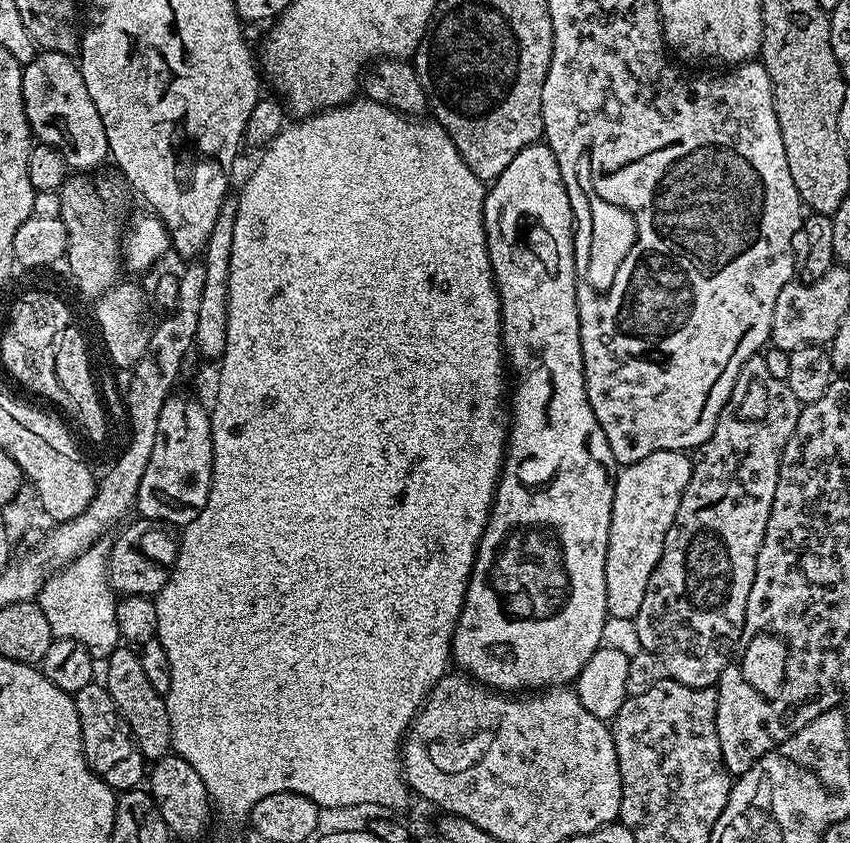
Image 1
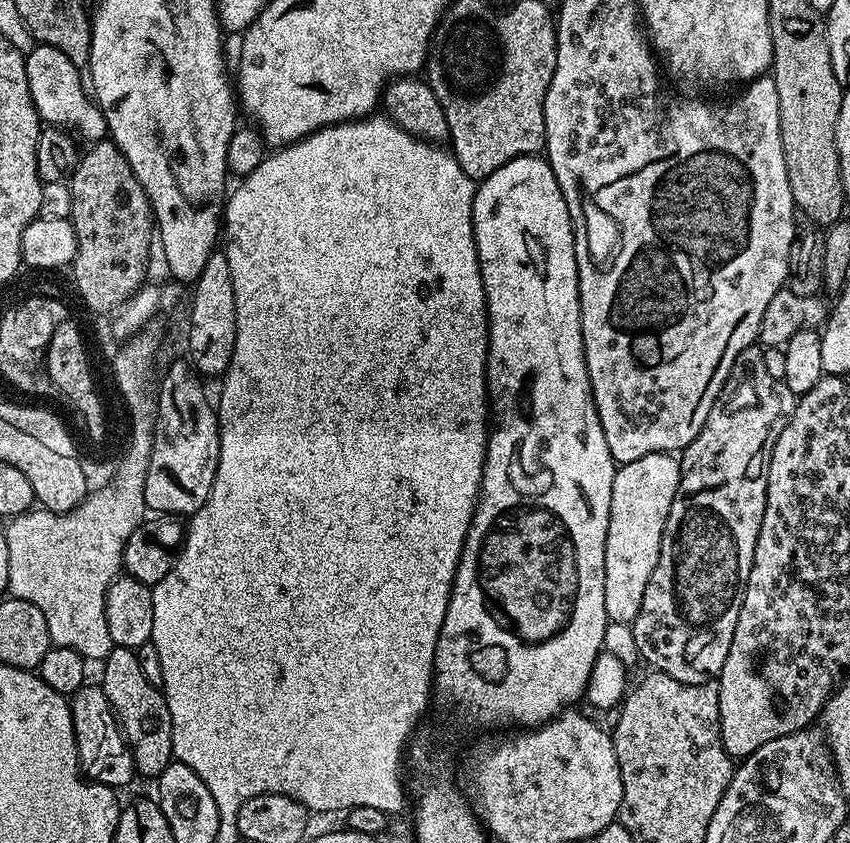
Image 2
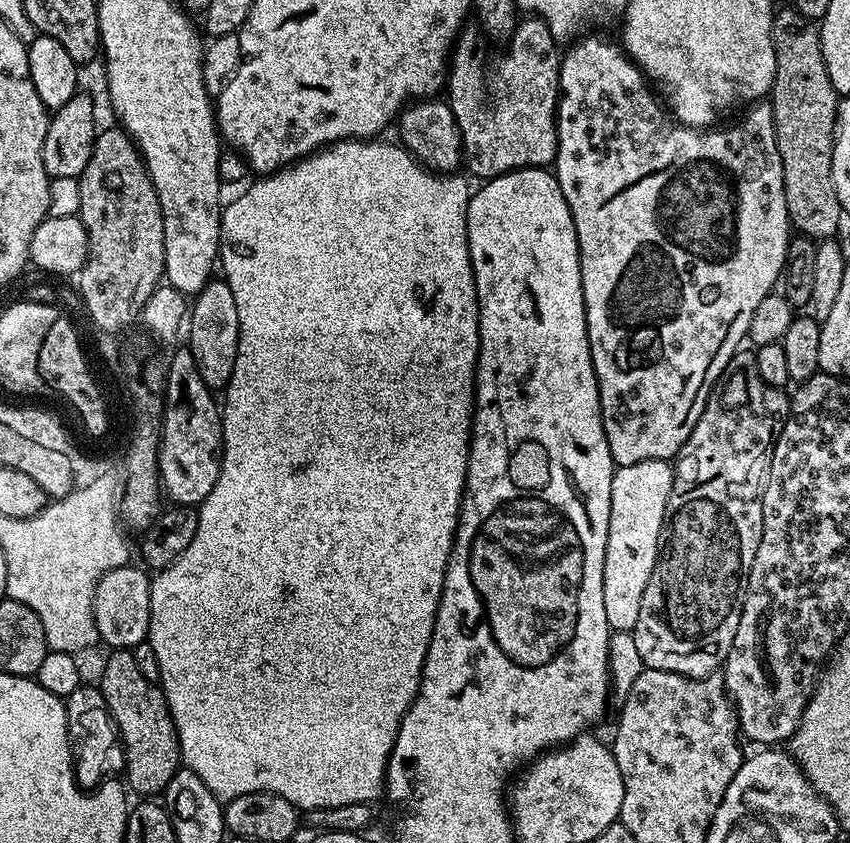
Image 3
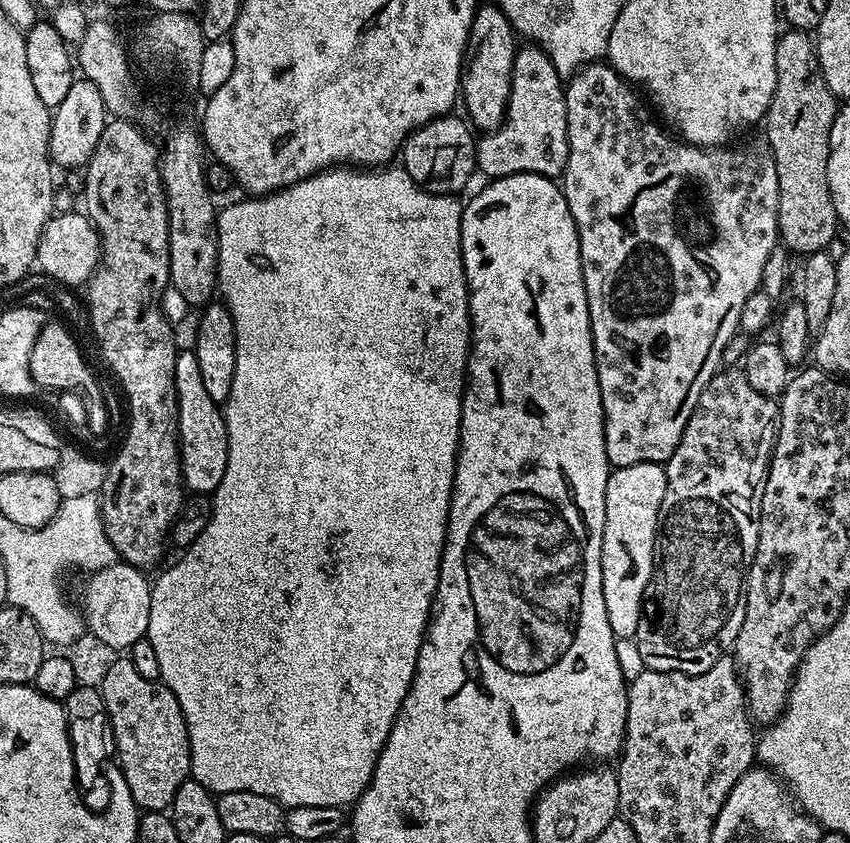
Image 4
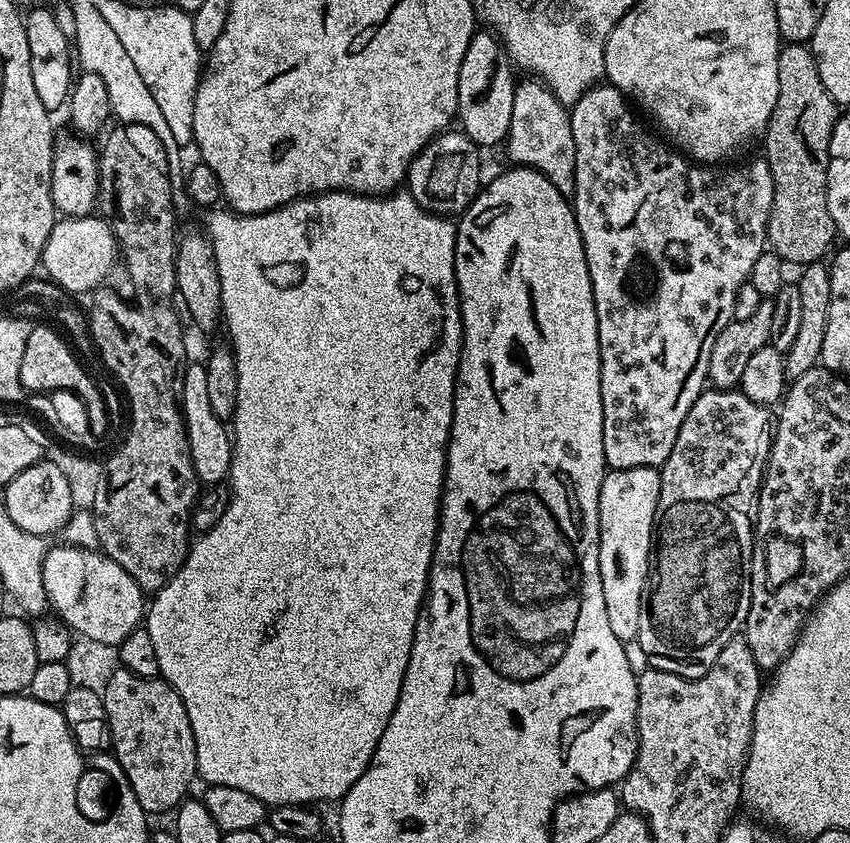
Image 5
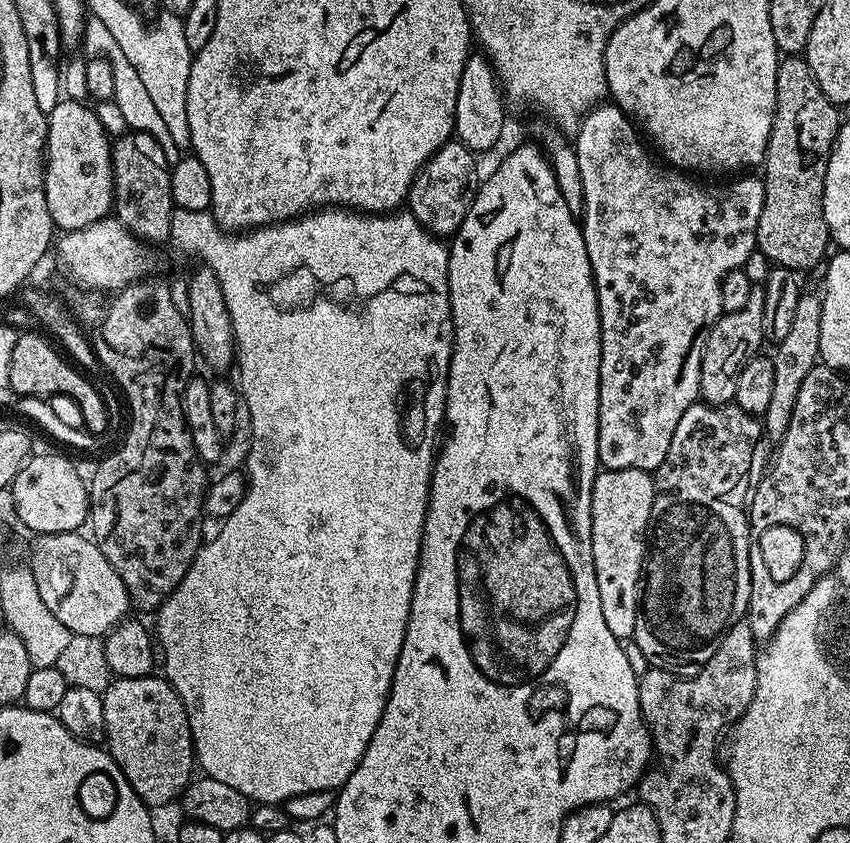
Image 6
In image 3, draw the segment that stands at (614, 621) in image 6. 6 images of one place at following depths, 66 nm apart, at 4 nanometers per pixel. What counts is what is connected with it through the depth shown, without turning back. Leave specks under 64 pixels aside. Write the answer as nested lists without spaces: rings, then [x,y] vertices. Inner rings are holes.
[[[647,460],[646,462],[634,462],[634,466],[619,466],[612,473],[612,485],[610,486],[610,530],[606,538],[606,562],[604,563],[604,605],[606,606],[606,622],[612,632],[631,632],[638,622],[638,610],[642,602],[642,594],[646,590],[646,582],[650,582],[650,574],[656,565],[656,555],[660,553],[660,531],[666,514],[666,502],[670,498],[672,489],[673,465],[667,460]]]

